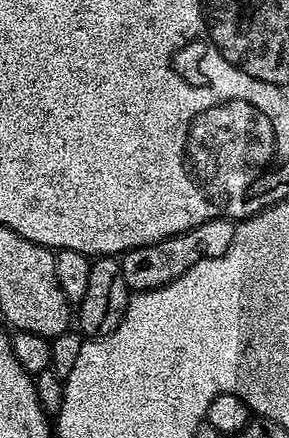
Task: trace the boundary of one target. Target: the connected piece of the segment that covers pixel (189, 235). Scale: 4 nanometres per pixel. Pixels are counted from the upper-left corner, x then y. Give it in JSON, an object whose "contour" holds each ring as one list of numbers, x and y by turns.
{"contour":[[219,216,202,226,194,226,162,242,131,248,119,257,122,278,126,278,126,286,133,293,152,292,155,288,165,288,170,282,174,282,174,278,182,278,182,274,186,274,186,270,190,270,194,262,202,262,206,258,218,258,226,254,235,233,236,224,224,216]]}

